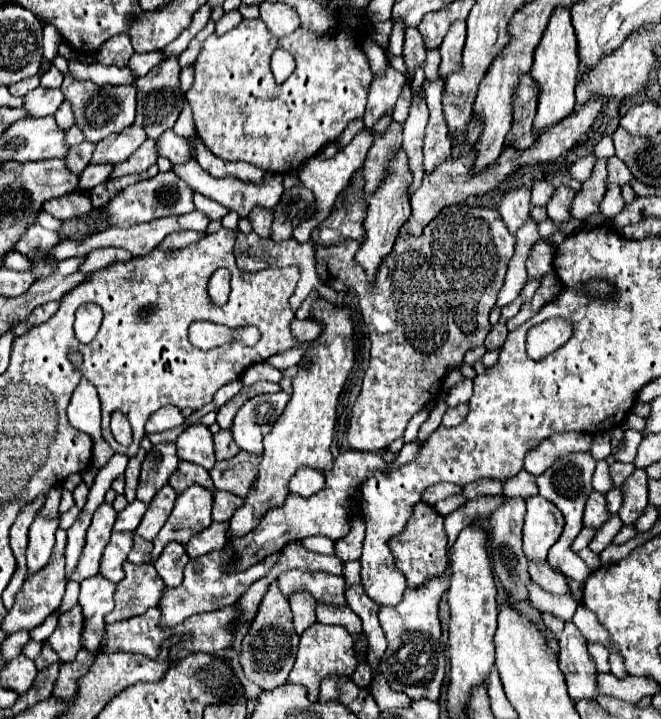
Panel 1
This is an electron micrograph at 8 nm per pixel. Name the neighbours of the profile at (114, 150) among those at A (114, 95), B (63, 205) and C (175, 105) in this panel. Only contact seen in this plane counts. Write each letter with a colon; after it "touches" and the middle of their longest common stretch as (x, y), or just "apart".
A: touches (115, 133)
B: apart
C: touches (141, 128)

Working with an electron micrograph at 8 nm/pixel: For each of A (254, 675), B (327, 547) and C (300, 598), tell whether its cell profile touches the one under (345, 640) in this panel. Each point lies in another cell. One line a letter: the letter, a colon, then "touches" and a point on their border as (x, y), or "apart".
A: touches (295, 658)
B: apart
C: touches (307, 627)

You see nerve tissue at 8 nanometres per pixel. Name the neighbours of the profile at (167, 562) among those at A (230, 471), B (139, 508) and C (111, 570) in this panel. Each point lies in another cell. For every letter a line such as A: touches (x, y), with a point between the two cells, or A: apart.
A: apart
B: apart
C: apart

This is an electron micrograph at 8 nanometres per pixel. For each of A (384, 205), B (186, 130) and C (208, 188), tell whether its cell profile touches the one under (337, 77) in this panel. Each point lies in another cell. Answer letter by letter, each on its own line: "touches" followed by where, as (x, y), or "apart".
A: apart
B: touches (192, 116)
C: touches (274, 172)

